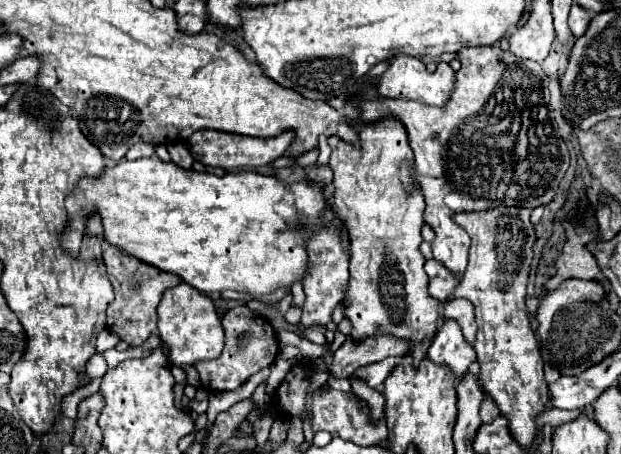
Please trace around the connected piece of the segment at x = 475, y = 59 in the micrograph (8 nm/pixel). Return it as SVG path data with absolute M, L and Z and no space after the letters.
M499 45L459 49L455 59L461 63L461 69L457 71L457 85L445 109L433 109L409 99L377 99L363 103L361 119L377 121L379 117L393 115L403 121L413 149L413 171L401 169L403 185L409 187L415 175L425 195L425 223L429 223L437 235L431 243L433 257L453 273L463 275L471 239L463 227L455 225L455 213L497 207L527 207L531 211L551 203L569 167L569 151L559 135L553 109L549 107L549 77L539 63L519 61L519 57L511 51L503 51Z

